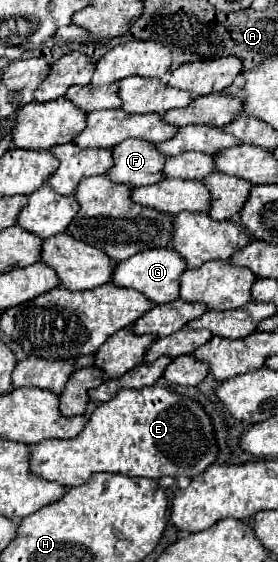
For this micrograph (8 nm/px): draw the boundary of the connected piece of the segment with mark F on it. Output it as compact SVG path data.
M124 140L114 148L114 166L110 170L112 182L150 186L164 180L164 164L168 156L160 154L154 144L146 140Z

